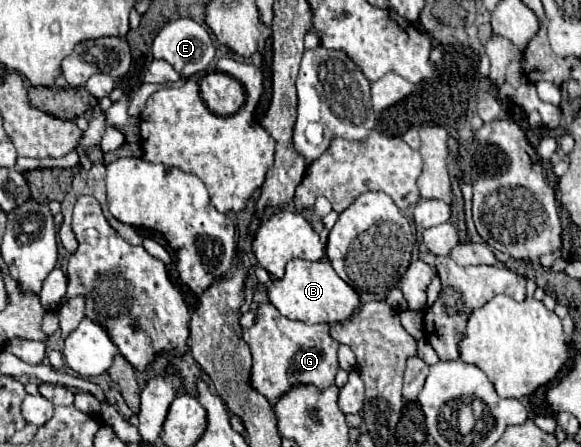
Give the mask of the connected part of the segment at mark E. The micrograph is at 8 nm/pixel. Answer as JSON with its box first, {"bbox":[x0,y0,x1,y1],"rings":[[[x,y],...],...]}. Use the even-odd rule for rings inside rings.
{"bbox":[153,18,217,78],"rings":[[[177,18],[177,20],[167,22],[159,30],[159,34],[155,36],[155,42],[153,42],[153,56],[159,58],[159,60],[169,62],[185,78],[195,76],[199,72],[205,72],[205,68],[211,64],[211,60],[215,56],[215,50],[217,48],[211,40],[209,32],[191,18]]]}

